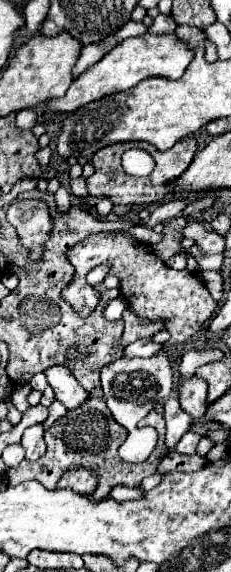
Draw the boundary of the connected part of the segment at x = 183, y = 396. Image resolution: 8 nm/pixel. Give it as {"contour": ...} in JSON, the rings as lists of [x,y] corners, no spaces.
{"contour":[[[192,376],[192,378],[178,378],[178,400],[180,400],[180,406],[192,416],[192,420],[200,420],[204,414],[206,414],[206,394],[208,394],[208,384],[198,378],[198,376]]]}

